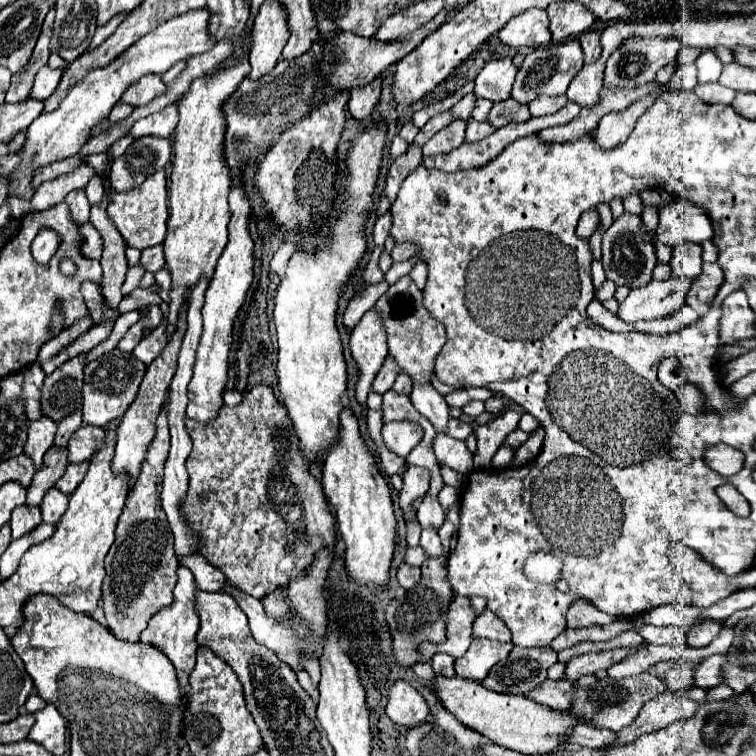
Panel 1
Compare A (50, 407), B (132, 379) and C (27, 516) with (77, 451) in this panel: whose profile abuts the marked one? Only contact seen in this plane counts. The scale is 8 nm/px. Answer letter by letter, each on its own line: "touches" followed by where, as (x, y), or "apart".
A: apart
B: touches (94, 425)
C: apart

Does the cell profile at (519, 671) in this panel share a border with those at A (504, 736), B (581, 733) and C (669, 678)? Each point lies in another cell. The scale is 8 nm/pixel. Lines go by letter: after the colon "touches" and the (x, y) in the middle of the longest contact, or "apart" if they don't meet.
A: touches (499, 691)
B: apart
C: apart

